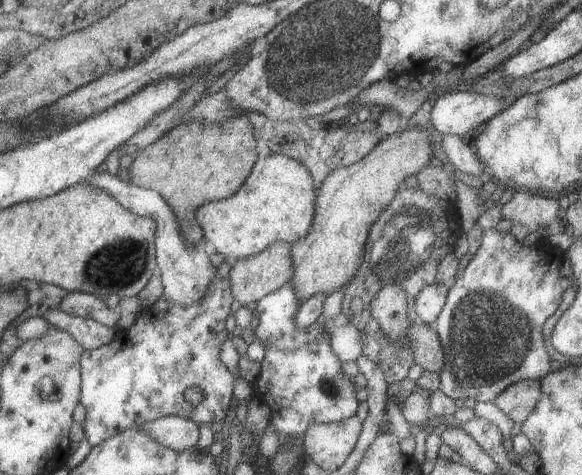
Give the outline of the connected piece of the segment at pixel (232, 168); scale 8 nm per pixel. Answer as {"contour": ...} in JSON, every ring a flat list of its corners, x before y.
{"contour":[[244,113,219,123,183,120,135,155,133,183,161,193,176,211,187,239,199,243,206,235,198,220,198,209,210,201,235,195,245,185,259,161,257,138,257,129]]}

